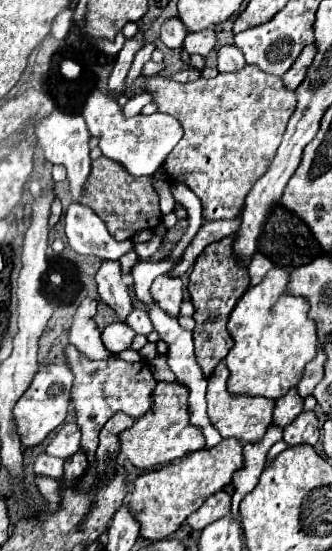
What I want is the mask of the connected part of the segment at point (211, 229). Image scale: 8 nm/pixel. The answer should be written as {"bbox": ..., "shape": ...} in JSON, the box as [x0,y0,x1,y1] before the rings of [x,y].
{"bbox":[170,217,242,277],"shape":[[[234,217],[230,221],[208,221],[206,225],[200,227],[200,231],[196,233],[196,237],[192,239],[192,243],[186,247],[186,253],[182,257],[182,261],[170,271],[170,275],[174,277],[180,277],[182,273],[186,273],[186,269],[194,263],[194,259],[202,253],[202,249],[210,243],[216,243],[228,235],[234,235],[238,231],[238,225],[240,225],[242,217]]]}

